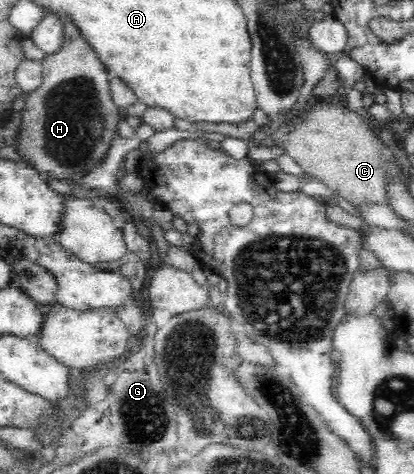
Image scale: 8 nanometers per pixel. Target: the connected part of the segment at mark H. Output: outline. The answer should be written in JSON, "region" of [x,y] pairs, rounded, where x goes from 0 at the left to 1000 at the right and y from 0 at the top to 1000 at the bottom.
{"region":[[[171,36],[155,38],[155,72],[145,108],[97,129],[101,179],[63,200],[39,319],[111,376],[188,380],[261,319],[295,238],[271,213],[251,131]]]}

